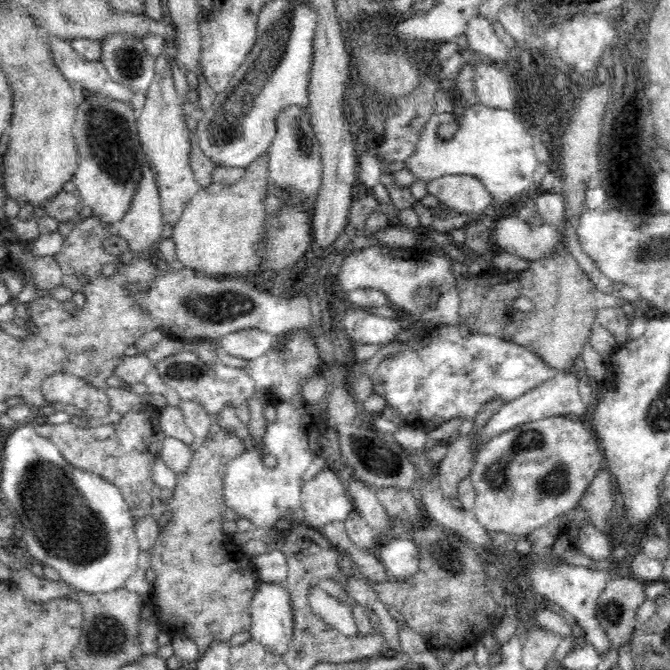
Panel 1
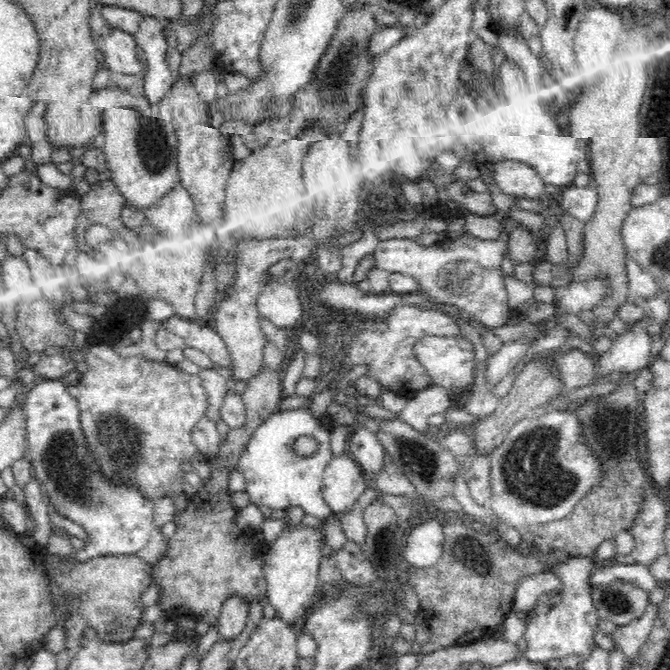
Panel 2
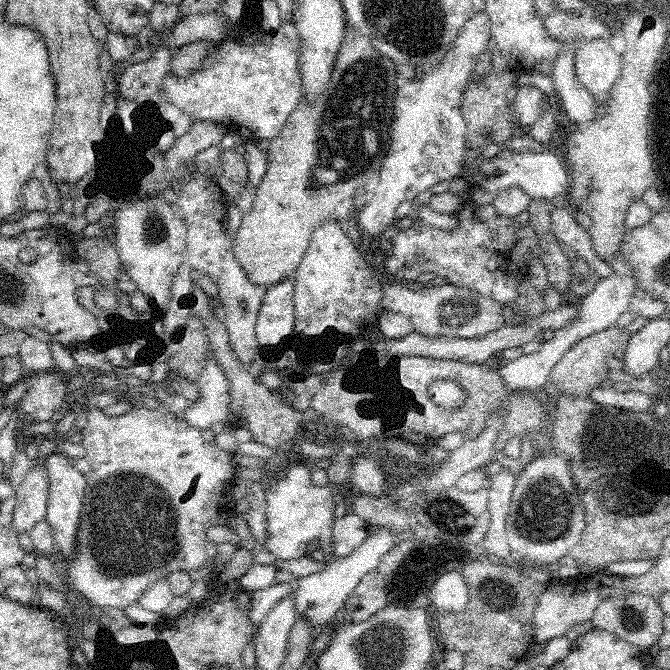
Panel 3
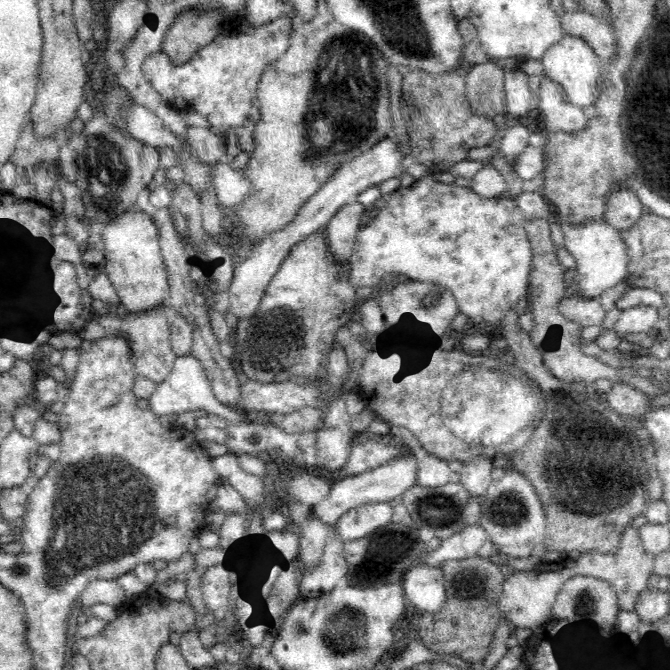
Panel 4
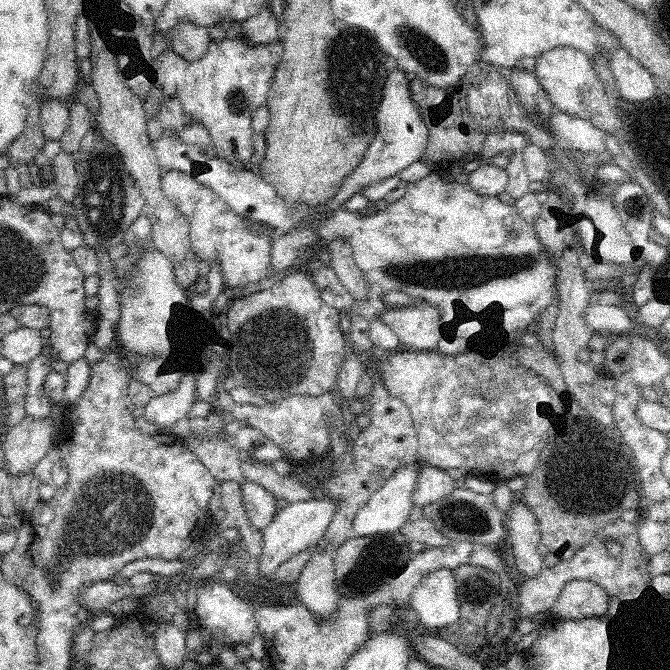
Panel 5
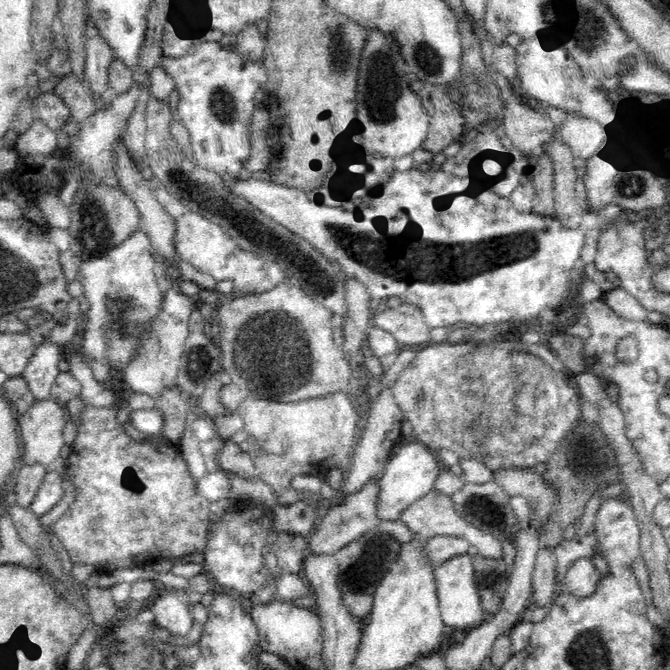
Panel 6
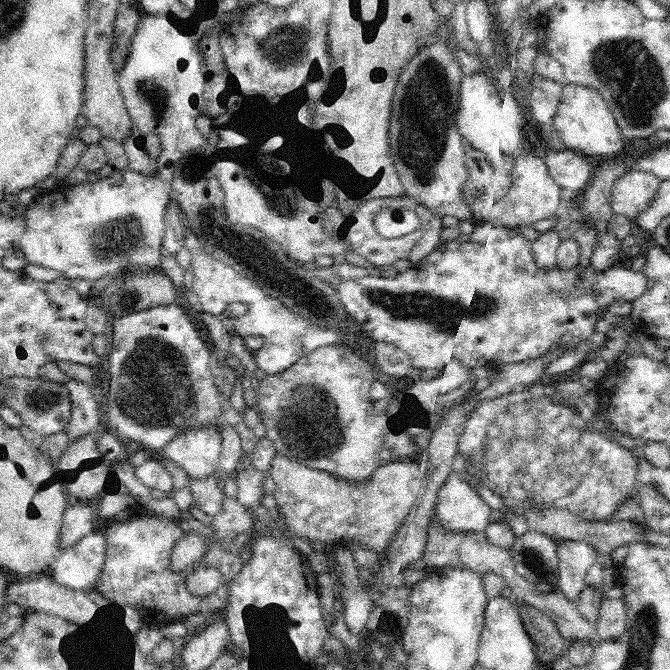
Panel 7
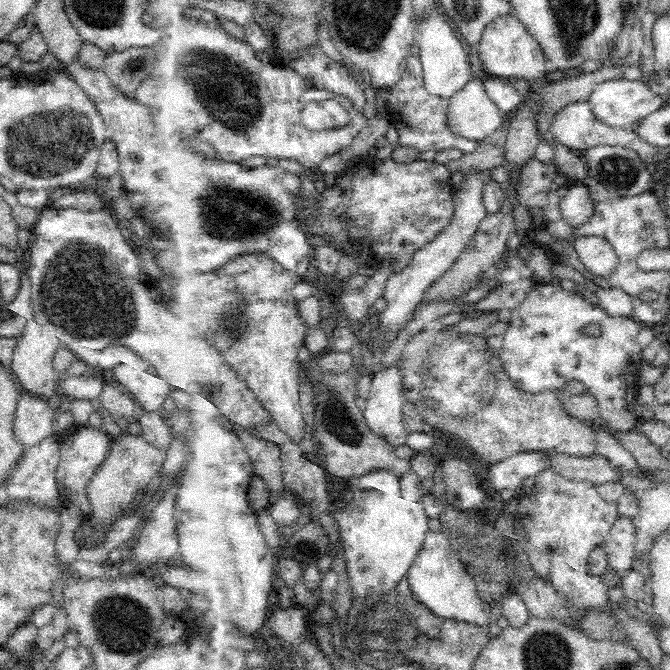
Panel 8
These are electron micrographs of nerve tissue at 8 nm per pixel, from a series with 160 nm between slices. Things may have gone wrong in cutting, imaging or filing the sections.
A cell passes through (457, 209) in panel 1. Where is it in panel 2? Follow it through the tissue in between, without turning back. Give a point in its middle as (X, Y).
(520, 180)

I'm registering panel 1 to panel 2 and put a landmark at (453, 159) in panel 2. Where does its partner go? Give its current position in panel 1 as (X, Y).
(413, 179)

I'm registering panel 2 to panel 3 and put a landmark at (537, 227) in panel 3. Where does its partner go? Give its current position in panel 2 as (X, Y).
(549, 201)

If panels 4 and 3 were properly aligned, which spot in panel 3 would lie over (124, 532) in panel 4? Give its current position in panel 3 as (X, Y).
(158, 554)

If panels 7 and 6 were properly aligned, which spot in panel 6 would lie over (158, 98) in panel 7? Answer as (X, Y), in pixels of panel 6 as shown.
(119, 42)

